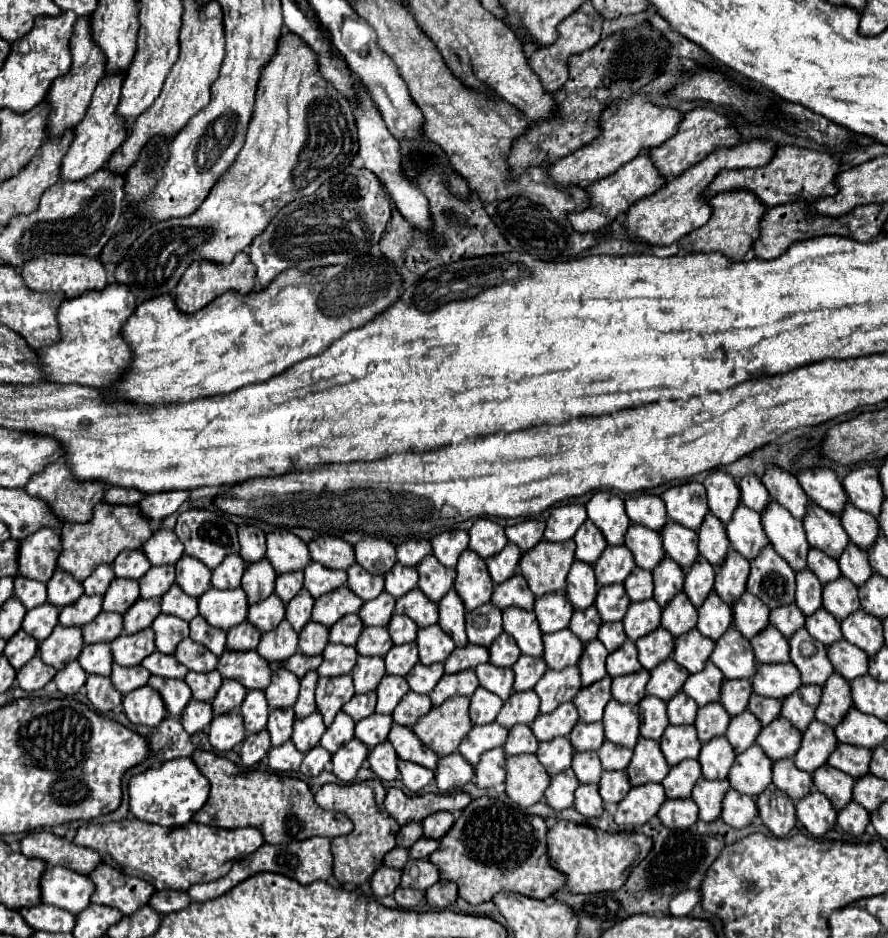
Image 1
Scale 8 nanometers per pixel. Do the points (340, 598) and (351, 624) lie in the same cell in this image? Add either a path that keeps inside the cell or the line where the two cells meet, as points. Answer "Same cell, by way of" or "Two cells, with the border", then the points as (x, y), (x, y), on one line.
Two cells, with the border (329, 628), (331, 628), (335, 623), (337, 623), (337, 621), (340, 621), (343, 617), (345, 617), (345, 615), (358, 614)

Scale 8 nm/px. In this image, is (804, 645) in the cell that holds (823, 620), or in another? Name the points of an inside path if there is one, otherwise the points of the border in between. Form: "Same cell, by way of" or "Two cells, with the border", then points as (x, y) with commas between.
Two cells, with the border (805, 628), (811, 637), (814, 637), (819, 643), (828, 648)

